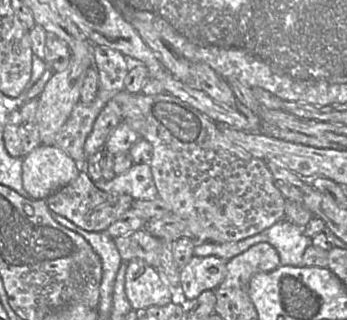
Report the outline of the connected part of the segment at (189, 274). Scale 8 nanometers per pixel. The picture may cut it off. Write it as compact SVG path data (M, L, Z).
M195 256L180 268L180 286L183 295L196 300L204 291L215 290L224 280L226 262L217 256Z

